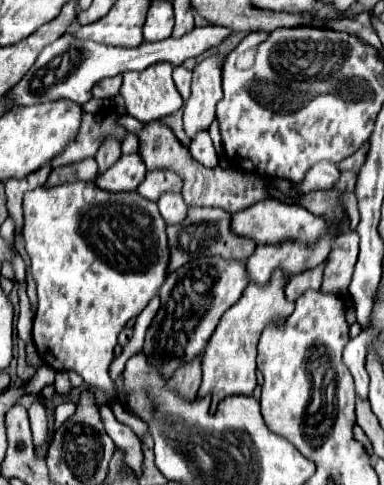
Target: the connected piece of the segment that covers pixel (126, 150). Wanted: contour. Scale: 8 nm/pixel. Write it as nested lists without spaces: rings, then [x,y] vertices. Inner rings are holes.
[[[127,132],[125,140],[121,143],[122,154],[127,155],[137,152],[139,148],[139,140],[134,133]]]

